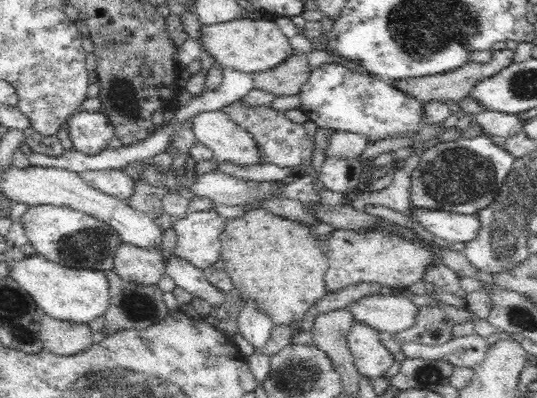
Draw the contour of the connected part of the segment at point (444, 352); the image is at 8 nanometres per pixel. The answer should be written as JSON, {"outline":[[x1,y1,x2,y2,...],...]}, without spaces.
{"outline":[[476,332,450,339,441,345,426,345,420,342,401,343,401,352,408,358,445,360,456,368,474,368,487,355,488,341]]}

